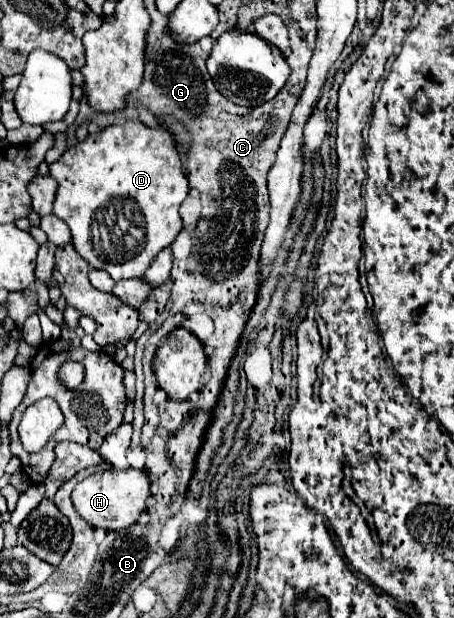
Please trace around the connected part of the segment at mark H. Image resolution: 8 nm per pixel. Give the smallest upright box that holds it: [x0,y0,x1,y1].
[72,469,150,531]

